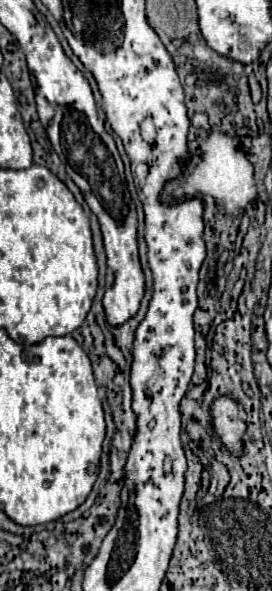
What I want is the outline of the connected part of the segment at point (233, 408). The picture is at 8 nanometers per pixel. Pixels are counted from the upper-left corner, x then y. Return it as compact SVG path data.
M220 397L212 405L212 415L214 415L212 425L214 425L216 435L222 441L222 445L232 455L240 455L242 453L242 435L244 435L246 425L238 419L238 405L228 397Z

